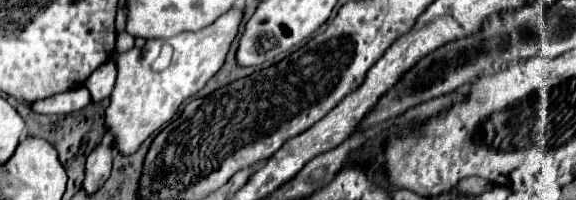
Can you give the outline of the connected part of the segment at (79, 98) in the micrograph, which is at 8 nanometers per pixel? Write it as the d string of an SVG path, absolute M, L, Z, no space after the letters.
M78 87L78 89L70 89L70 91L64 91L64 93L52 95L52 97L42 99L42 101L36 101L32 105L32 109L36 113L44 113L44 115L54 115L54 113L66 115L66 113L84 109L90 103L92 103L90 91L86 87Z

